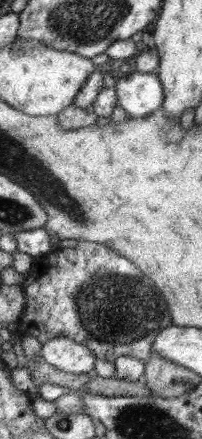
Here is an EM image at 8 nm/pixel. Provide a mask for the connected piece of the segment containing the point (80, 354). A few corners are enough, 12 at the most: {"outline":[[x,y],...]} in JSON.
{"outline":[[73,338],[42,344],[40,357],[71,374],[94,368],[97,355]]}

